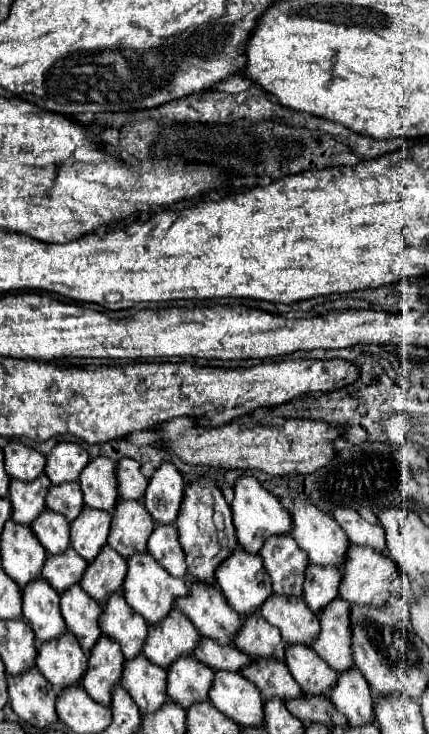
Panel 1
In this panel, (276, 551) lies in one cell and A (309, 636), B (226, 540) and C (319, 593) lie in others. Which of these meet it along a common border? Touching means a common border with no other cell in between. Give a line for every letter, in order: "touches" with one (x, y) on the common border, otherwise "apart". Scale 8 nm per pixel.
A: touches (287, 596)
B: apart
C: touches (304, 579)

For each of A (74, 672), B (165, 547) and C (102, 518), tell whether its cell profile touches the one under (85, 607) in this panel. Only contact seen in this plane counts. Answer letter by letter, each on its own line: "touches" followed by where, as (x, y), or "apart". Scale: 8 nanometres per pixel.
A: touches (78, 642)
B: apart
C: apart

